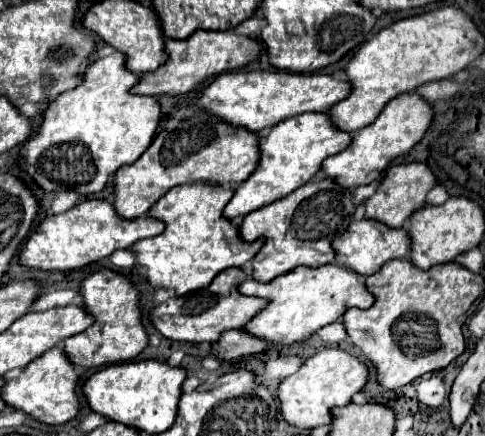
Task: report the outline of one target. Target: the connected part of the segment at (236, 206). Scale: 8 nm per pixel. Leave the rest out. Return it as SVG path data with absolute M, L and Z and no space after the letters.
M302 113L292 119L284 119L270 129L270 133L260 137L260 163L256 171L236 187L232 201L226 205L224 215L228 219L236 219L240 215L248 215L272 201L278 201L298 187L306 185L318 171L320 163L328 159L328 155L336 155L336 151L344 151L352 143L352 133L336 131L332 123L328 123L328 113Z

